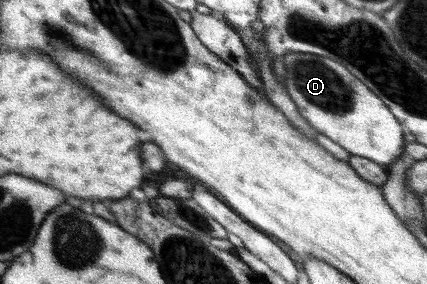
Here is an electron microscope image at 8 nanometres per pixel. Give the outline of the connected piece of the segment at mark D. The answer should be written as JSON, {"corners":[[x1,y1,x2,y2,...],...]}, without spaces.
{"corners":[[292,52,283,55,285,89,298,107,298,112,319,132,337,142,352,155,363,156,378,164,388,166,404,154,406,141,402,124,390,112,390,109,367,86,360,82,347,68,329,58,307,52]]}

